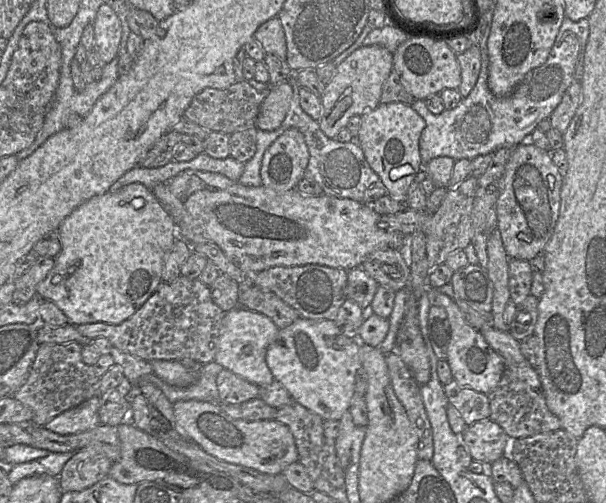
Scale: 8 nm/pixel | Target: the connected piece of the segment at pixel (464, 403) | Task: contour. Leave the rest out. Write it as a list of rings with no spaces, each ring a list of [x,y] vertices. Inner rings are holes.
[[[454,379],[444,385],[444,392],[449,404],[456,408],[467,426],[489,418],[490,406],[487,394],[462,387]]]

